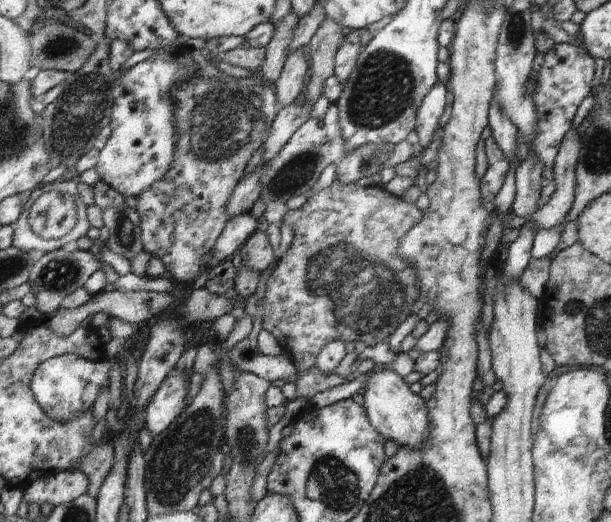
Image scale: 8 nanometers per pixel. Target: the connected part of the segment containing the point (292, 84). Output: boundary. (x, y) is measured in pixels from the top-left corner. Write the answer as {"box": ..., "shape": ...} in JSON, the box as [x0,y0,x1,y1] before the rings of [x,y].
{"box":[273,48,307,106],"shape":[[[297,48],[295,52],[291,52],[283,64],[281,76],[277,78],[277,82],[273,84],[273,90],[277,94],[277,100],[287,106],[291,104],[299,92],[303,90],[303,78],[307,72],[307,58],[303,56],[303,48]]]}

